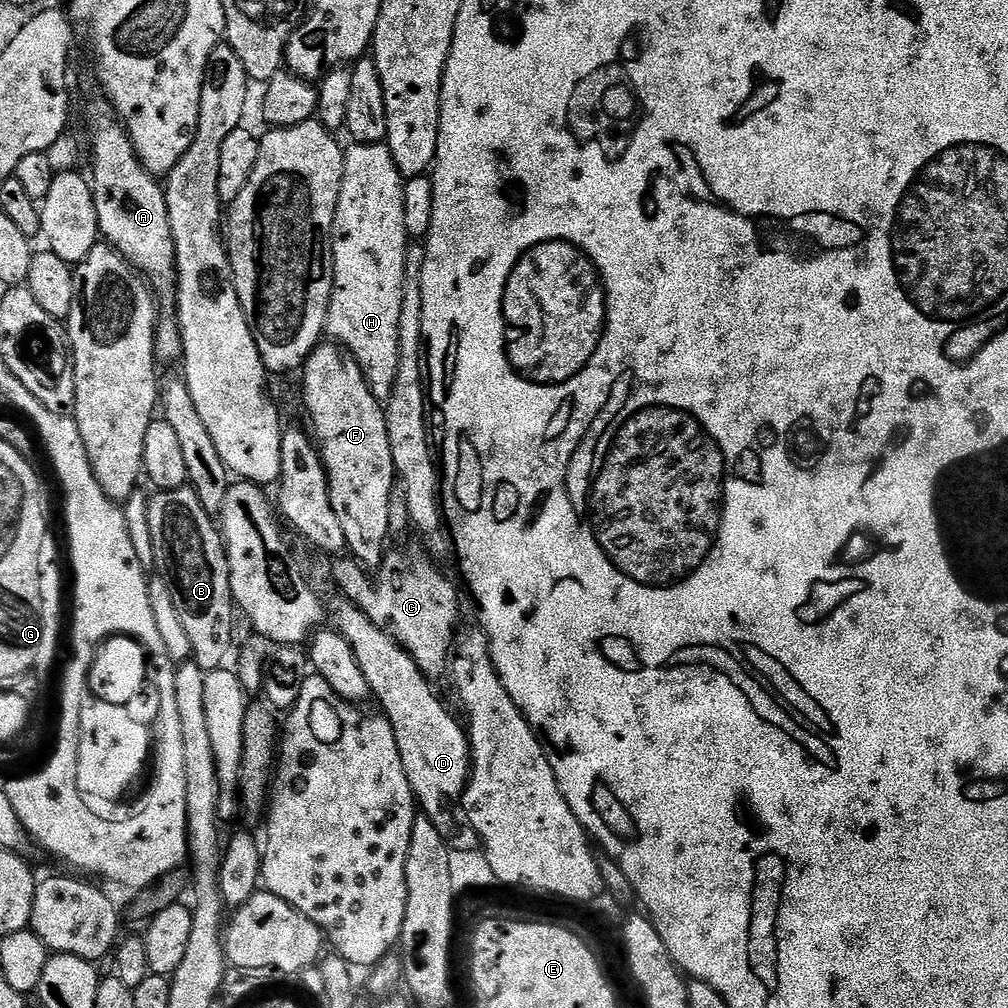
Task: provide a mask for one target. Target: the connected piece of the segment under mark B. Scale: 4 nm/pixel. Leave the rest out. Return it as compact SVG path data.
M185 486L157 491L149 499L150 537L153 539L155 571L170 588L170 598L174 598L174 610L178 610L178 618L182 618L182 626L190 637L192 647L191 659L205 673L212 672L225 663L228 647L232 644L232 612L234 601L230 590L230 570L228 555L224 552L224 541L217 521L198 502L198 494Z

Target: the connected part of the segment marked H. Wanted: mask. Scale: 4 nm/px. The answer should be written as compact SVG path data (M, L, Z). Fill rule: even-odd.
M353 143L351 147L344 148L344 177L330 237L332 297L328 307L326 332L358 362L374 398L386 402L398 376L398 318L402 314L404 257L408 254L410 243L402 214L405 177L396 169L387 143Z

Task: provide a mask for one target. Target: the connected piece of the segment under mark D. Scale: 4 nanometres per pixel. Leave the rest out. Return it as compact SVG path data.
M336 594L332 601L327 601L326 612L332 621L331 627L350 642L354 654L358 658L358 666L362 666L362 674L366 674L366 682L370 682L370 690L374 700L380 703L379 711L390 722L394 730L394 742L398 742L398 754L402 754L402 770L406 770L406 782L410 782L410 790L416 796L419 811L442 834L449 849L458 851L477 851L481 847L480 835L472 828L468 816L464 812L462 797L470 779L470 745L465 725L448 713L448 708L436 697L431 688L429 677L425 676L414 658L392 636L374 626L351 600Z

